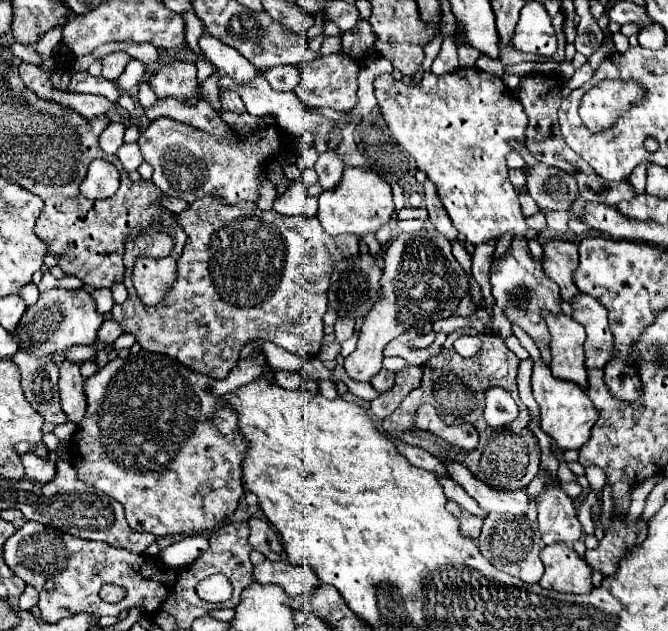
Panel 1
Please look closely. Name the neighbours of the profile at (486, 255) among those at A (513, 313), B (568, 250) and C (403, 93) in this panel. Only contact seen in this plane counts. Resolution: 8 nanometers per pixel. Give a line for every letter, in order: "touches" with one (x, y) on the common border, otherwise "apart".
A: touches (489, 282)
B: apart
C: touches (485, 242)

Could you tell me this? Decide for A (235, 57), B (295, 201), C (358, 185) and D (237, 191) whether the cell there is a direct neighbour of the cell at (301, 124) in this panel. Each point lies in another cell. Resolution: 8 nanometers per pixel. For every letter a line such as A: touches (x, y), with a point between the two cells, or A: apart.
A: touches (235, 80)
B: apart
C: apart
D: touches (285, 130)

